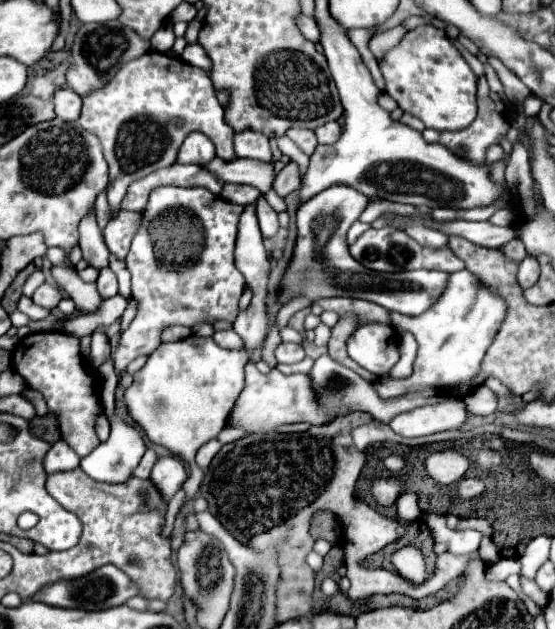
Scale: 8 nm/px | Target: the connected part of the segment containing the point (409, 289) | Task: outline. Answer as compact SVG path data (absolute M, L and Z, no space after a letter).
M334 185L300 203L296 211L296 245L280 279L280 307L298 295L306 295L310 301L318 301L322 297L356 297L402 315L420 315L438 299L448 279L448 275L442 271L378 273L352 259L346 247L346 231L360 217L366 205L368 197L348 185Z

